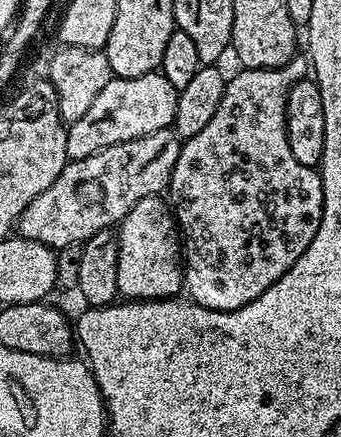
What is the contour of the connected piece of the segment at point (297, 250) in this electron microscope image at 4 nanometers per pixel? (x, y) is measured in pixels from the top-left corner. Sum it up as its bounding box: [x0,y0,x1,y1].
[168,55,324,311]

